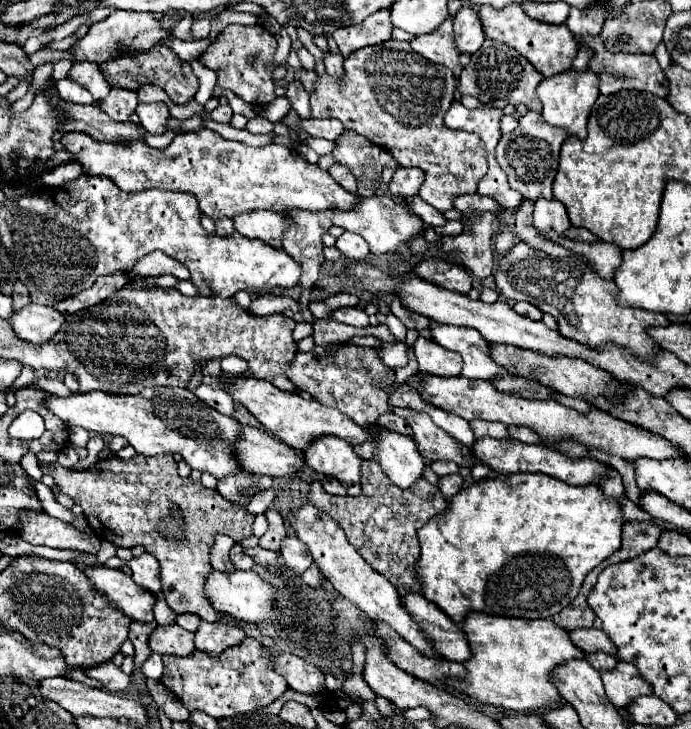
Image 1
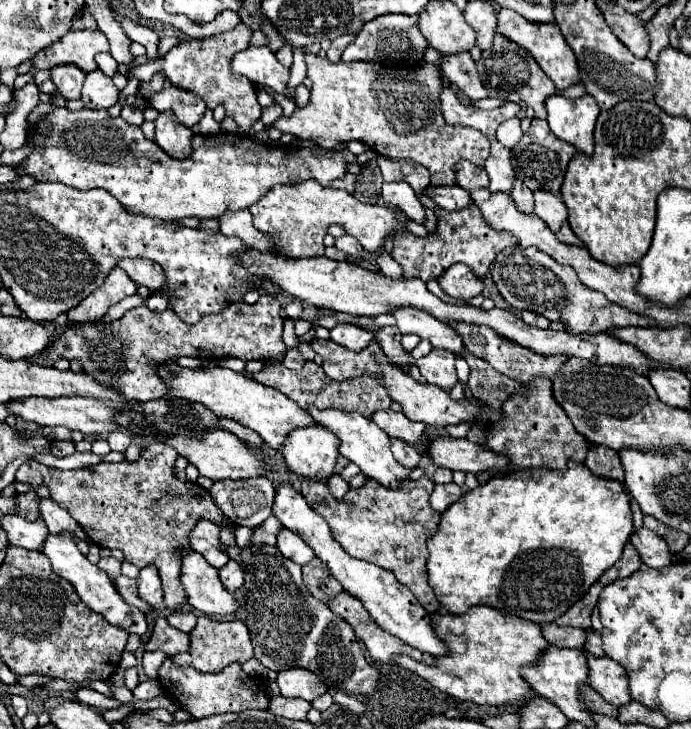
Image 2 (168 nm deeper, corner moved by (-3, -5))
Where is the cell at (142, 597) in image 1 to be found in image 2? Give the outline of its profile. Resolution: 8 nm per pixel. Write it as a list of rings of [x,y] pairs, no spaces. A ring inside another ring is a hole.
[[[50,533],[40,549],[40,553],[44,553],[48,559],[50,559],[50,565],[52,565],[52,571],[58,575],[58,577],[64,577],[66,581],[70,581],[74,585],[74,591],[76,595],[90,607],[90,609],[102,609],[102,615],[104,619],[110,623],[110,625],[116,625],[128,633],[134,633],[134,635],[144,635],[146,633],[146,619],[144,619],[144,613],[136,607],[130,607],[128,603],[124,603],[124,599],[118,595],[118,591],[114,589],[114,583],[112,579],[100,571],[96,565],[92,565],[78,549],[76,541],[66,535],[66,533]]]

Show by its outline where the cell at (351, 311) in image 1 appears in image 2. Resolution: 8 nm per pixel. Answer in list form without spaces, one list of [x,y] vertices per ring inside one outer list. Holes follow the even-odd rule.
[[[336,325],[334,329],[330,329],[330,339],[334,343],[346,347],[348,351],[362,351],[368,347],[368,343],[374,337],[366,329],[360,329],[354,325]]]

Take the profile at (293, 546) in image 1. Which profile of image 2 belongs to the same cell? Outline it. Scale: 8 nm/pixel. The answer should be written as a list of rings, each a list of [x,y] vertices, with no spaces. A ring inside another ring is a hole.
[[[280,529],[278,531],[278,549],[282,551],[282,555],[298,565],[306,565],[314,559],[312,549],[308,549],[308,545],[304,543],[304,539],[300,539],[300,535],[288,531],[288,529]]]

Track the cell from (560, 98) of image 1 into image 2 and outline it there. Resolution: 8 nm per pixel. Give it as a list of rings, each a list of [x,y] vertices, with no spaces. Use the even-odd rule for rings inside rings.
[[[554,93],[546,101],[546,109],[552,133],[590,157],[594,151],[594,125],[600,115],[596,101],[588,95],[580,99],[566,99]]]

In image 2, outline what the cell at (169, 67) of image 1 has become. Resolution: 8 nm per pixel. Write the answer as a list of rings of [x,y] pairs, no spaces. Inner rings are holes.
[[[166,81],[164,89],[160,93],[154,93],[152,95],[152,101],[150,105],[156,109],[156,111],[172,111],[176,113],[178,121],[186,127],[192,127],[196,125],[206,107],[198,101],[196,95],[188,95],[184,89],[176,89],[170,85],[170,81]]]

